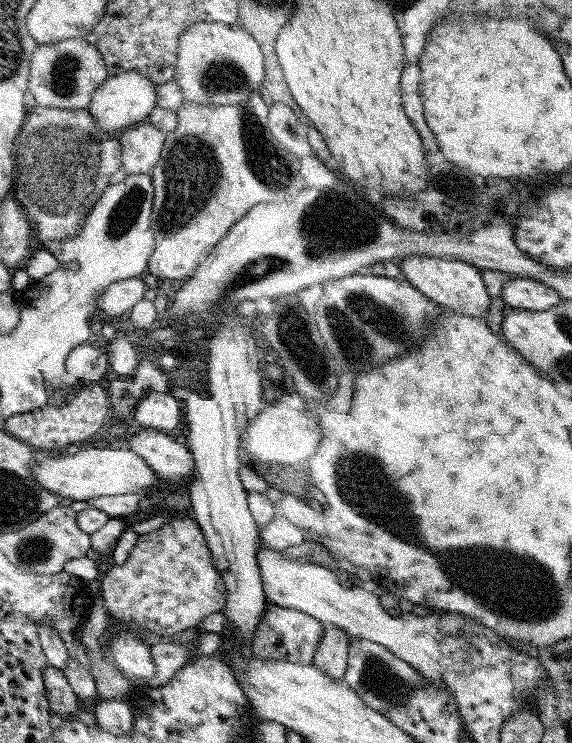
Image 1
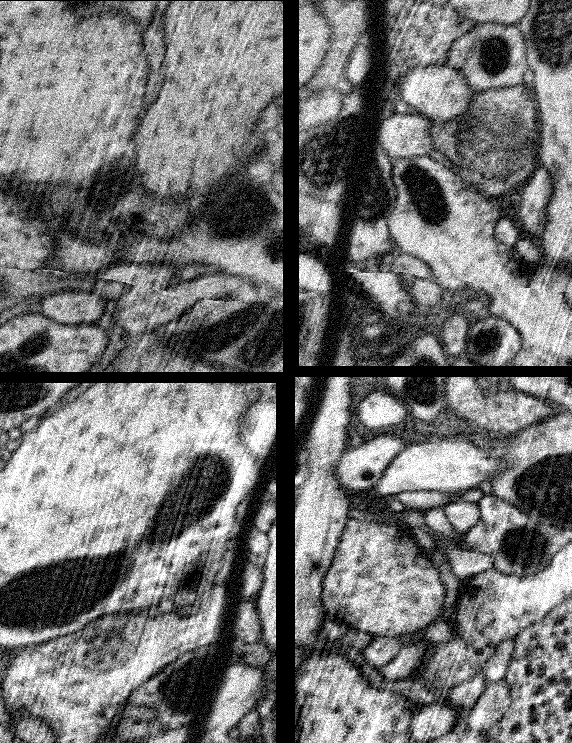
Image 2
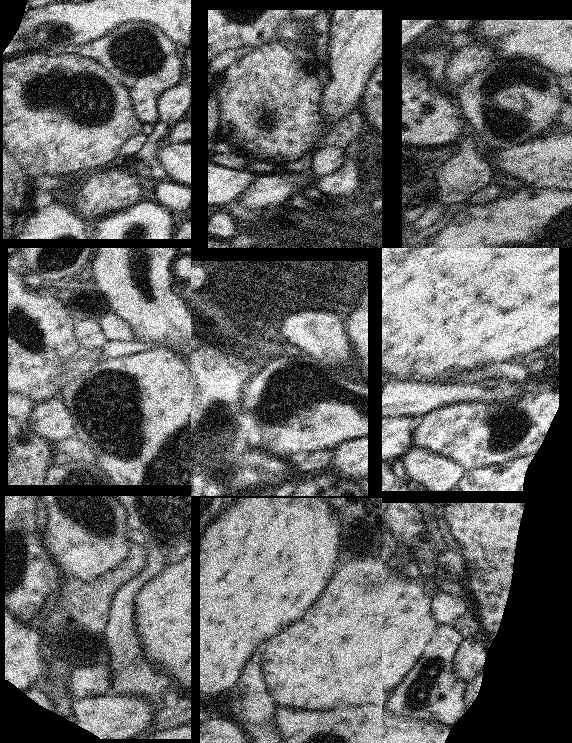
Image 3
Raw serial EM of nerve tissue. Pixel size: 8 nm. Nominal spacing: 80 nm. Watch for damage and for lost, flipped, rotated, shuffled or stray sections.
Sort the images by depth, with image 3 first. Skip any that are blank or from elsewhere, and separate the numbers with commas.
3, 2, 1

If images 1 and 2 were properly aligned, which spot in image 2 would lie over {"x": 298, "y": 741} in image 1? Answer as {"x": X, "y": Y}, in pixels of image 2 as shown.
{"x": 227, "y": 735}

